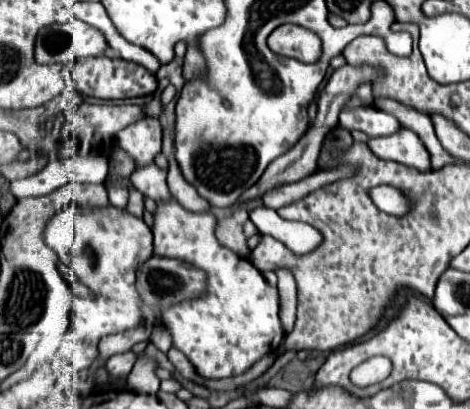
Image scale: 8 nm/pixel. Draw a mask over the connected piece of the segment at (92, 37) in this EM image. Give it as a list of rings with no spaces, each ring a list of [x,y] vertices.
[[[84,21],[54,23],[38,31],[34,43],[36,63],[70,63],[80,57],[96,57],[106,49],[104,35]]]

